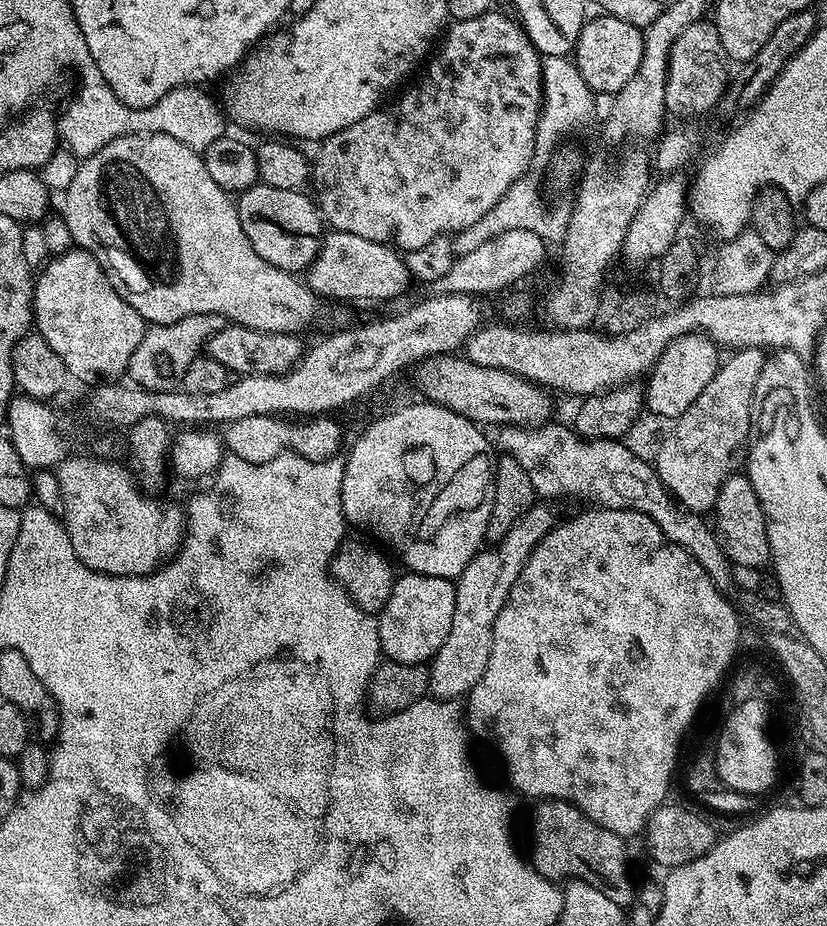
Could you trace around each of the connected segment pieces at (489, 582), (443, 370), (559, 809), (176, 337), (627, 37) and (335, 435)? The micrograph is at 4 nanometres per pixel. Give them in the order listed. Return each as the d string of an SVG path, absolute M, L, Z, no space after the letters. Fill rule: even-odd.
M544 502L533 504L502 539L491 546L481 547L466 566L466 570L462 570L462 574L456 577L454 622L450 622L450 634L446 634L446 642L442 642L428 668L428 686L433 697L441 700L467 697L478 678L482 678L486 662L490 662L498 610L502 610L536 543L554 527L552 512L547 507L551 508Z
M460 354L427 356L415 365L416 384L425 401L441 404L454 414L464 416L481 426L496 424L534 428L549 423L552 416L552 400L541 385L523 380L518 374L501 368L478 366Z
M544 798L537 804L540 805L532 816L532 867L543 872L553 882L575 878L602 890L610 902L621 906L631 905L636 899L638 888L636 884L632 885L628 852L624 849L625 837L598 826L598 822L565 800Z
M190 314L178 322L154 324L144 329L138 350L130 354L127 375L132 376L133 385L147 388L149 392L167 392L175 389L186 374L186 366L201 355L208 339L230 323L222 314Z
M603 14L594 16L585 19L578 34L574 61L578 74L582 74L582 82L586 82L586 86L590 86L593 93L615 94L620 92L622 86L626 86L626 82L630 82L630 78L634 78L634 73L638 71L638 65L642 62L644 34L638 26L630 26L630 22L622 22L622 18Z
M318 414L314 417L300 418L290 422L282 416L254 415L249 418L240 418L236 422L223 425L221 439L225 449L239 458L240 461L262 465L270 462L283 452L296 452L308 461L324 461L339 453L342 442L342 430L334 420L335 417Z

